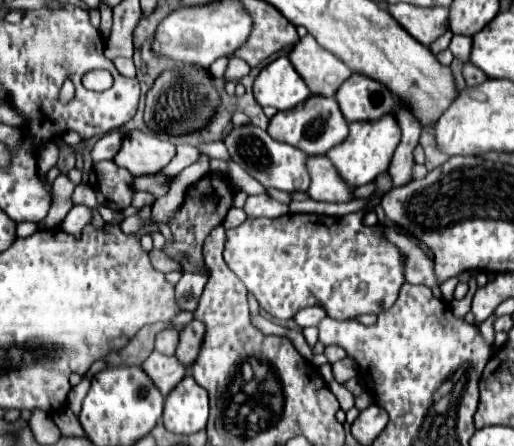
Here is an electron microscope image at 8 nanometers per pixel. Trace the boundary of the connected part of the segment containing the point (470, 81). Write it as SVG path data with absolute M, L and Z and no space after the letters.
M470 61L464 63L464 69L462 69L462 75L466 79L466 85L480 85L486 81L486 75L484 71L480 71L476 65L472 65Z

